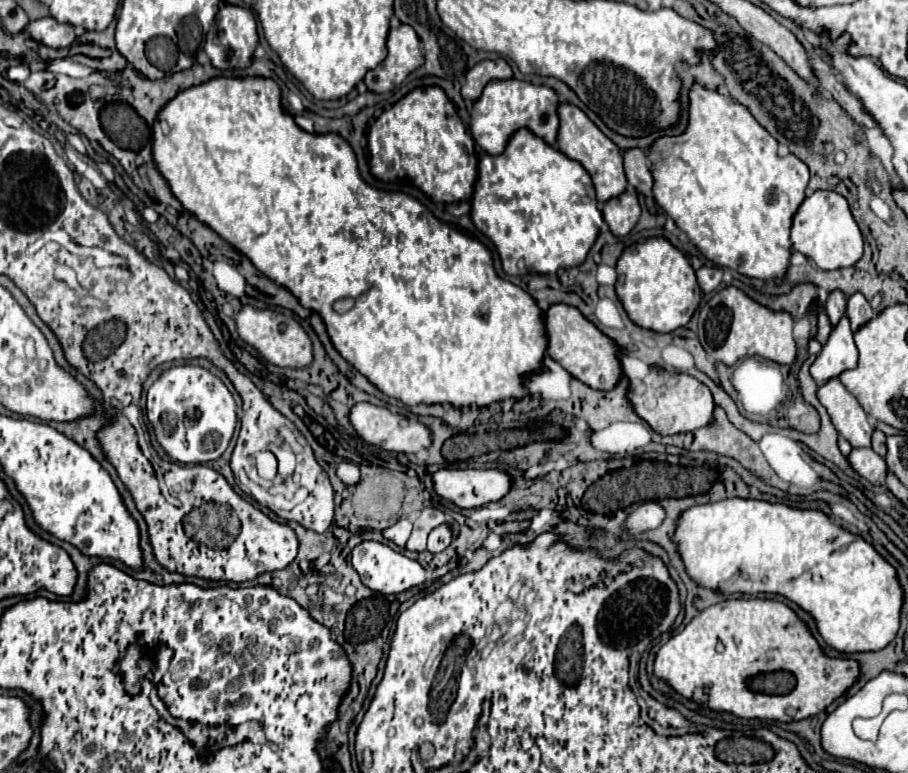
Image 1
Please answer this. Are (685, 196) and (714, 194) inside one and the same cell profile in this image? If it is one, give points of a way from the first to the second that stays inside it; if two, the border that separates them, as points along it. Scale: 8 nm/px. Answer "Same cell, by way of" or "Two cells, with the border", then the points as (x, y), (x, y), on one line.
Same cell, by way of (686, 198)

